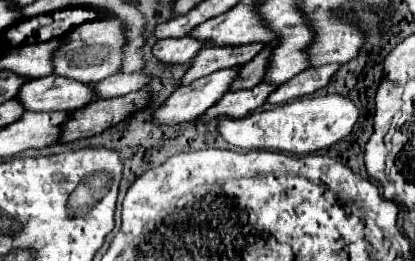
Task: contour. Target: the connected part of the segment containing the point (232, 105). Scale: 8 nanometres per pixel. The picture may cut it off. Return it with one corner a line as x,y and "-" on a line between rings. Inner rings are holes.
257,84
251,90
239,90
239,92
229,92
225,94
225,98
221,98
221,102
217,102
217,106
213,106
213,110
207,110
205,114
201,114
197,118
197,122
211,122
219,116
231,116
231,118
241,118
247,112
257,110
259,106
265,104
265,98
269,92
273,92
275,86
271,84

